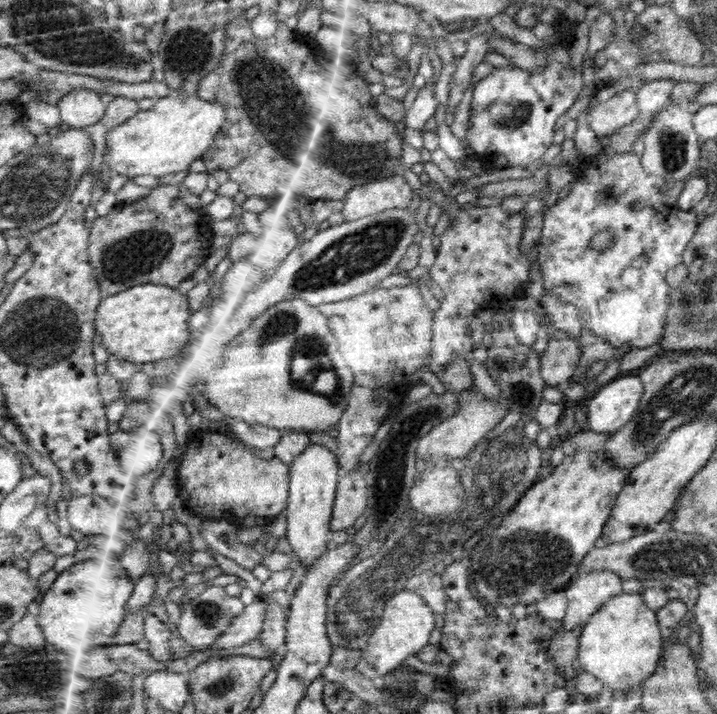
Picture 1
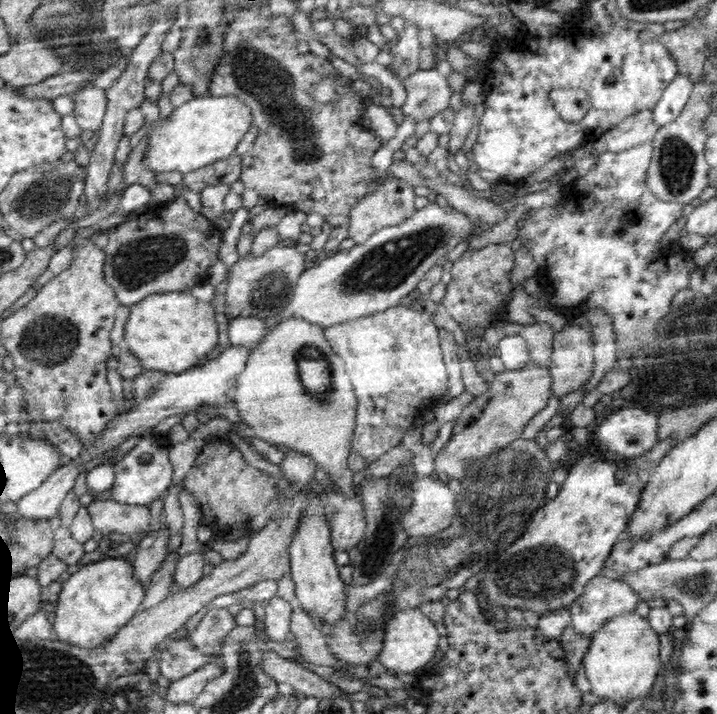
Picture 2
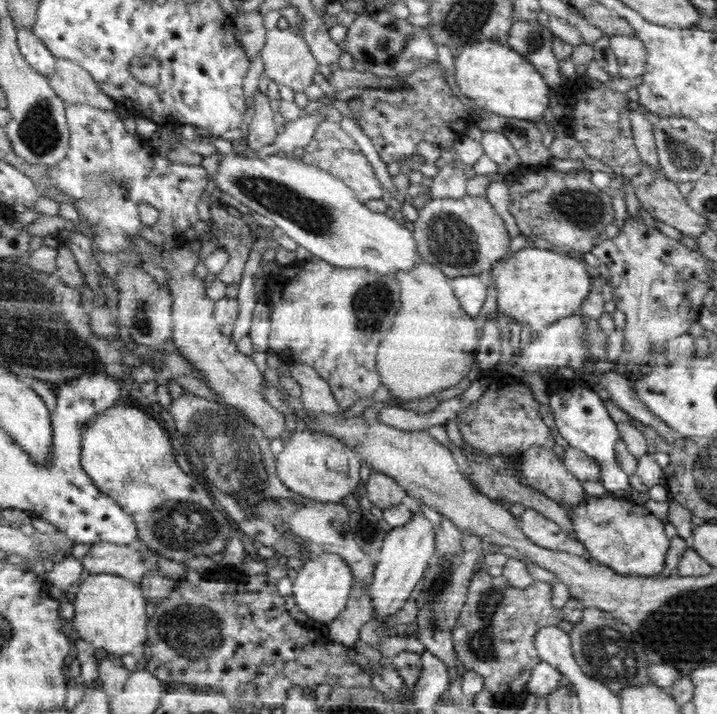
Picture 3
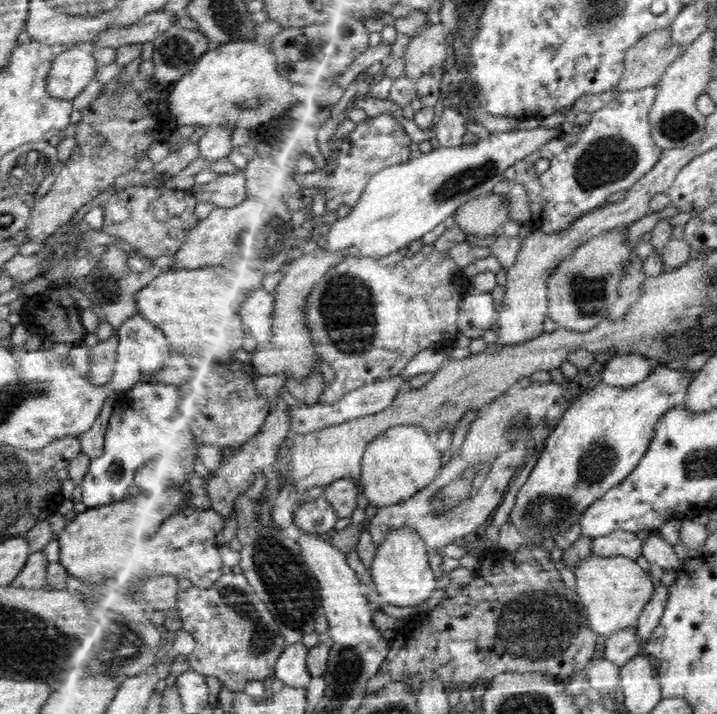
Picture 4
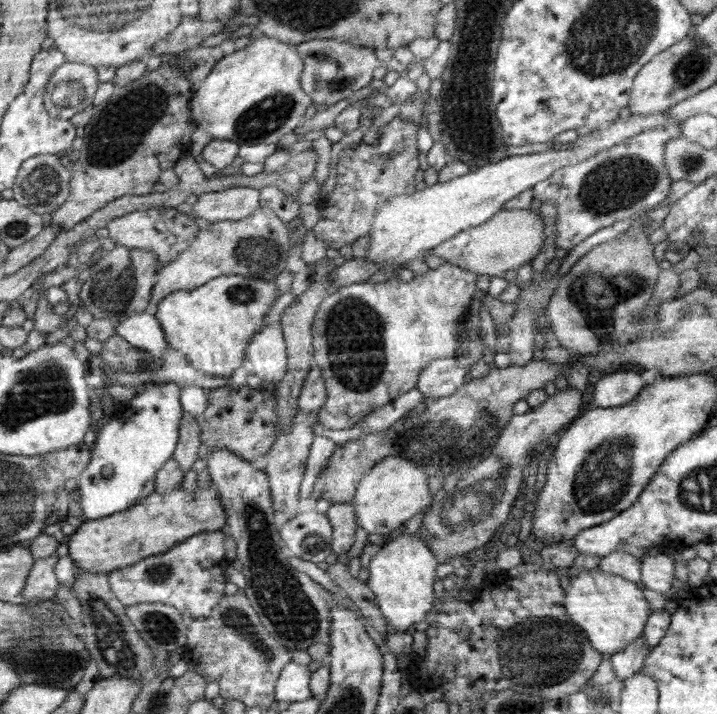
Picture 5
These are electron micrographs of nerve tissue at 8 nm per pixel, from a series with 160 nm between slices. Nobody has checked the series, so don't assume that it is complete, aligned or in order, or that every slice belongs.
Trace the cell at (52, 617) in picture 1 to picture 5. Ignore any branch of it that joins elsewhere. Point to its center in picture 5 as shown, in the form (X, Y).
(161, 522)

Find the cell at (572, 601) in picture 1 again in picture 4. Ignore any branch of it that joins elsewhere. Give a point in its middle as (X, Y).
(622, 543)

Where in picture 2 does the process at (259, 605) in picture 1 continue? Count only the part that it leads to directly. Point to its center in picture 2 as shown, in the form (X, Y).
(185, 690)

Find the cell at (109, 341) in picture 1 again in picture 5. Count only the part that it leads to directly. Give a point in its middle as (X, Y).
(211, 325)

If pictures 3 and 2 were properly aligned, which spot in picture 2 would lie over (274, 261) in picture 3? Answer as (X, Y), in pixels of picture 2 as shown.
(446, 301)

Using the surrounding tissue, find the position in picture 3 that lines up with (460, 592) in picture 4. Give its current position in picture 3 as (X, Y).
(266, 598)

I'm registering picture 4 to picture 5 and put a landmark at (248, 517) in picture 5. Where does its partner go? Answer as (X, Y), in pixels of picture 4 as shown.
(246, 494)

